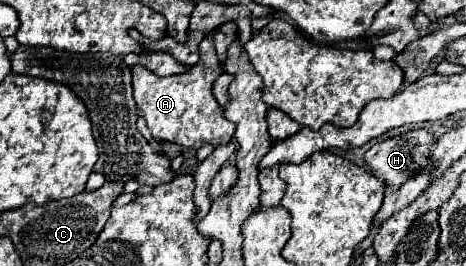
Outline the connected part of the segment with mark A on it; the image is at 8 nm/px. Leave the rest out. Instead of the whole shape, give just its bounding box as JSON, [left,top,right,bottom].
[133,36,235,150]

